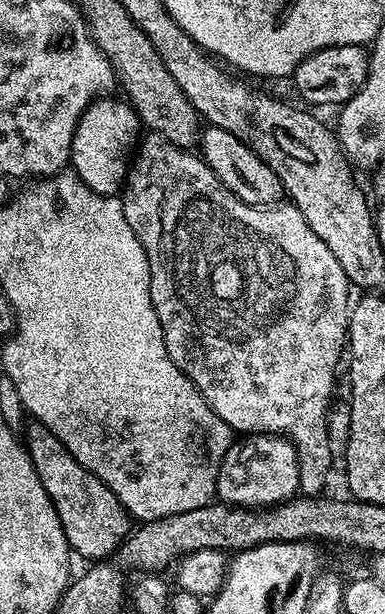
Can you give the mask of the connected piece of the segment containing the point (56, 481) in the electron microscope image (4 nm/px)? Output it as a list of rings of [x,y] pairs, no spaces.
[[[34,419],[27,424],[24,430],[24,444],[26,453],[32,459],[32,467],[36,467],[36,475],[40,479],[44,491],[48,491],[48,499],[52,499],[52,503],[56,507],[56,515],[64,527],[71,550],[77,556],[79,554],[88,559],[87,561],[111,558],[132,531],[132,518],[120,501],[116,499],[115,493],[98,476],[92,475],[86,467],[79,463],[73,457],[70,447],[65,446],[42,420]]]

